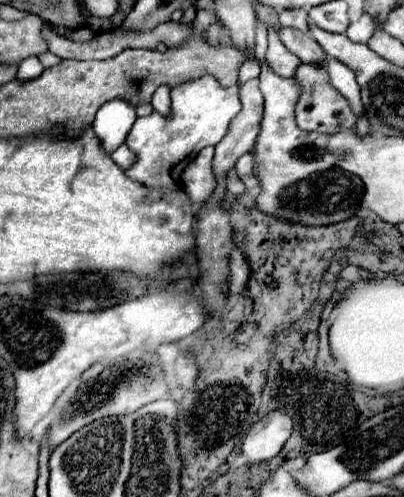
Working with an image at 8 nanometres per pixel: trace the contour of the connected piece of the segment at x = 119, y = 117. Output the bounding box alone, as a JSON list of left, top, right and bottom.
[92,99,136,153]

